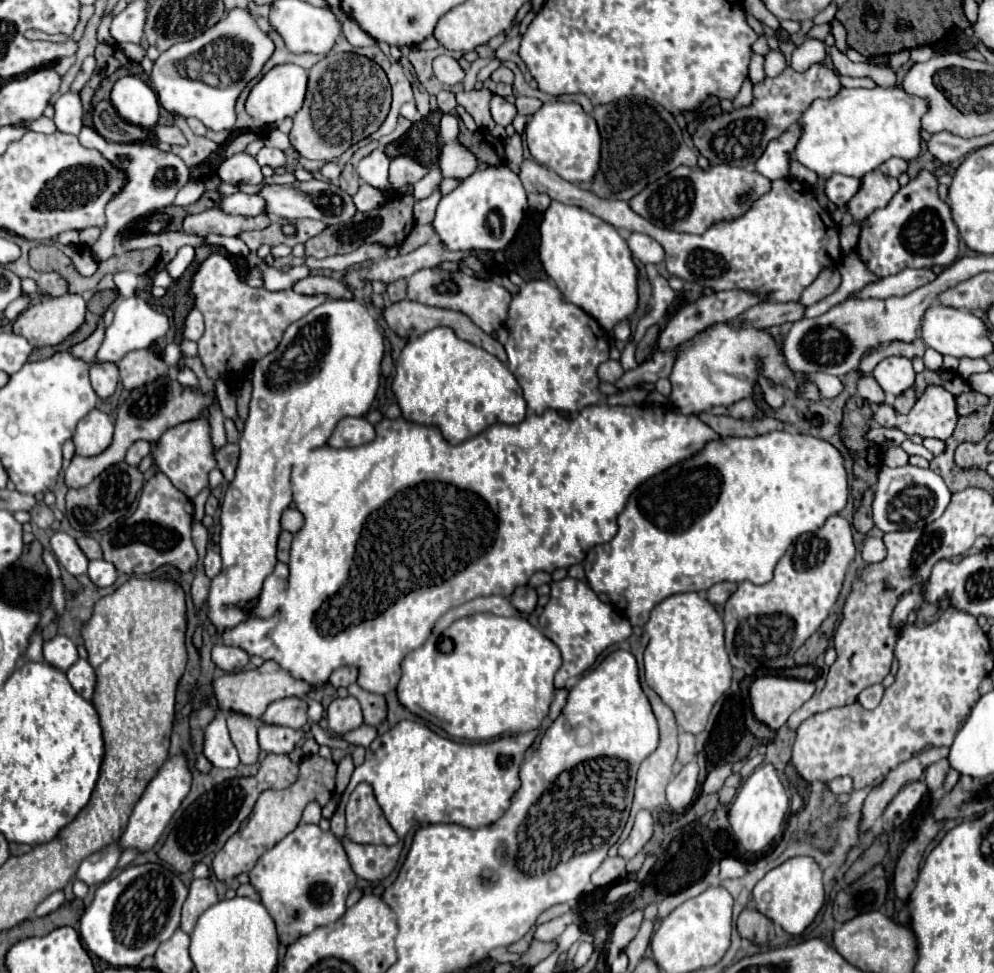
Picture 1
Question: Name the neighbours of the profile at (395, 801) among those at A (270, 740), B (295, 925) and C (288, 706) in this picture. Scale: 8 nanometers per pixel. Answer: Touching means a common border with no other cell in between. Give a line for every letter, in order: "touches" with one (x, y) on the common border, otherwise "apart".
A: apart
B: touches (337, 838)
C: apart

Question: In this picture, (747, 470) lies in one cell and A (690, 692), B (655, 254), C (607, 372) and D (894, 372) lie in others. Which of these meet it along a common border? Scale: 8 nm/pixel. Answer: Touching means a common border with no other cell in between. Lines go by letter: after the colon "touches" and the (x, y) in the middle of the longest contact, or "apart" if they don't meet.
A: touches (666, 598)
B: apart
C: apart
D: apart

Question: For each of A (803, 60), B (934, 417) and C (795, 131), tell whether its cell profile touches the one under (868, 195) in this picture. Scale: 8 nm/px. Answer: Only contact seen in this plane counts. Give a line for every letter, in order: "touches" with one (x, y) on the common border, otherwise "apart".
A: apart
B: apart
C: apart

